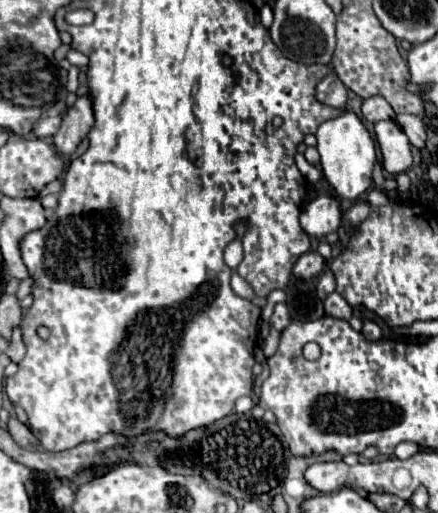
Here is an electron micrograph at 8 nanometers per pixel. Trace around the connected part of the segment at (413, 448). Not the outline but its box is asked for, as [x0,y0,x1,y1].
[395,442,419,458]

